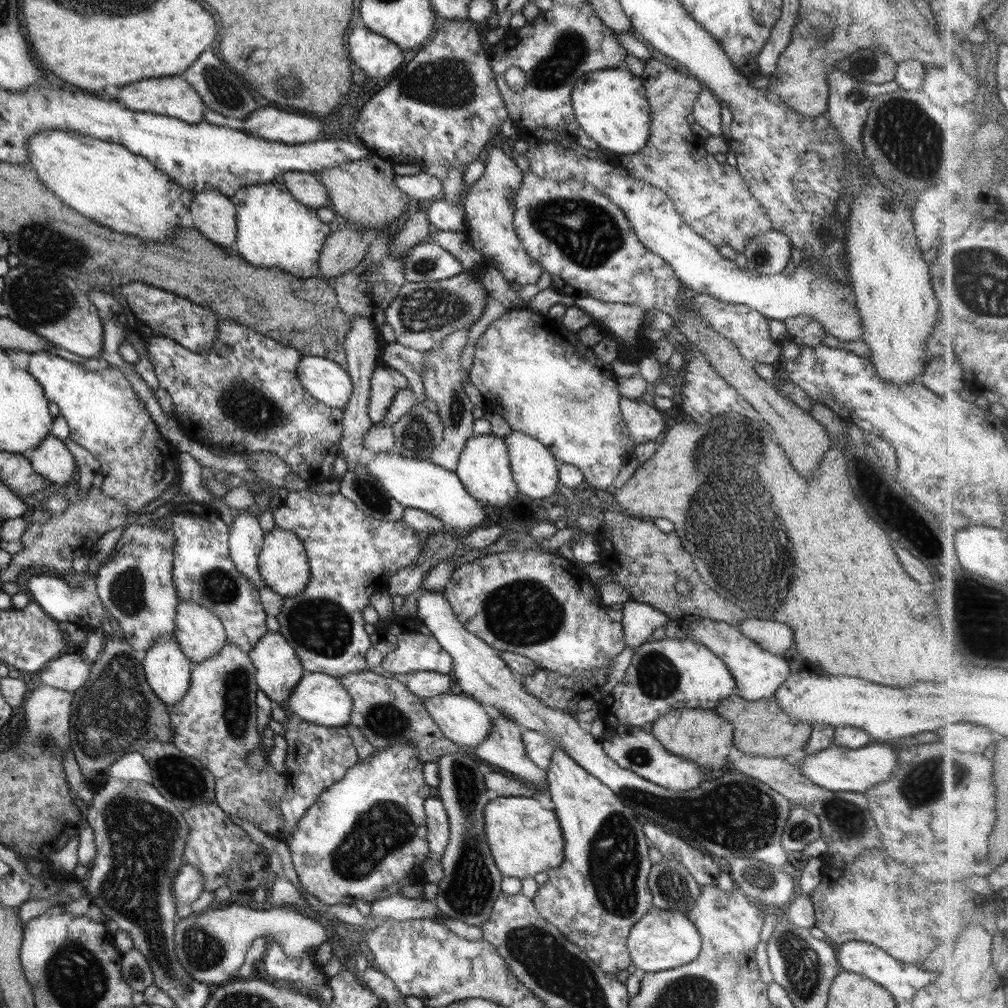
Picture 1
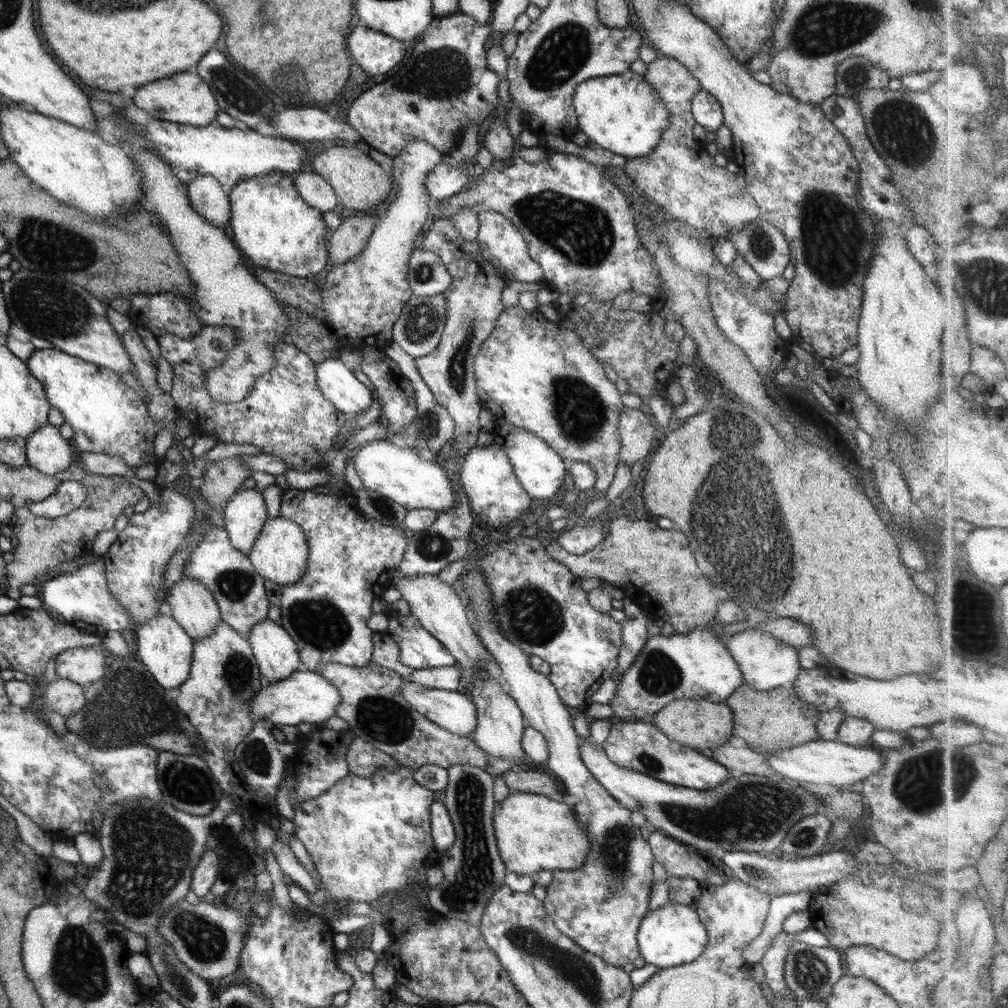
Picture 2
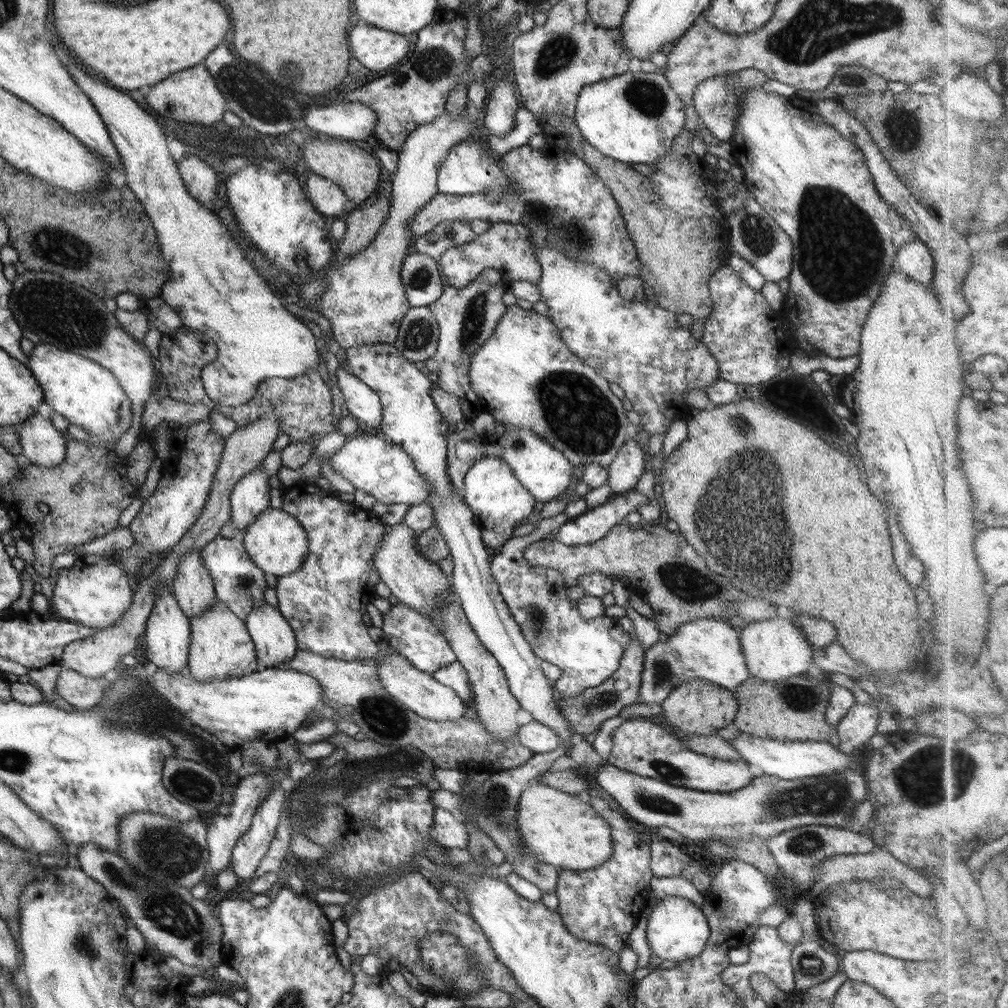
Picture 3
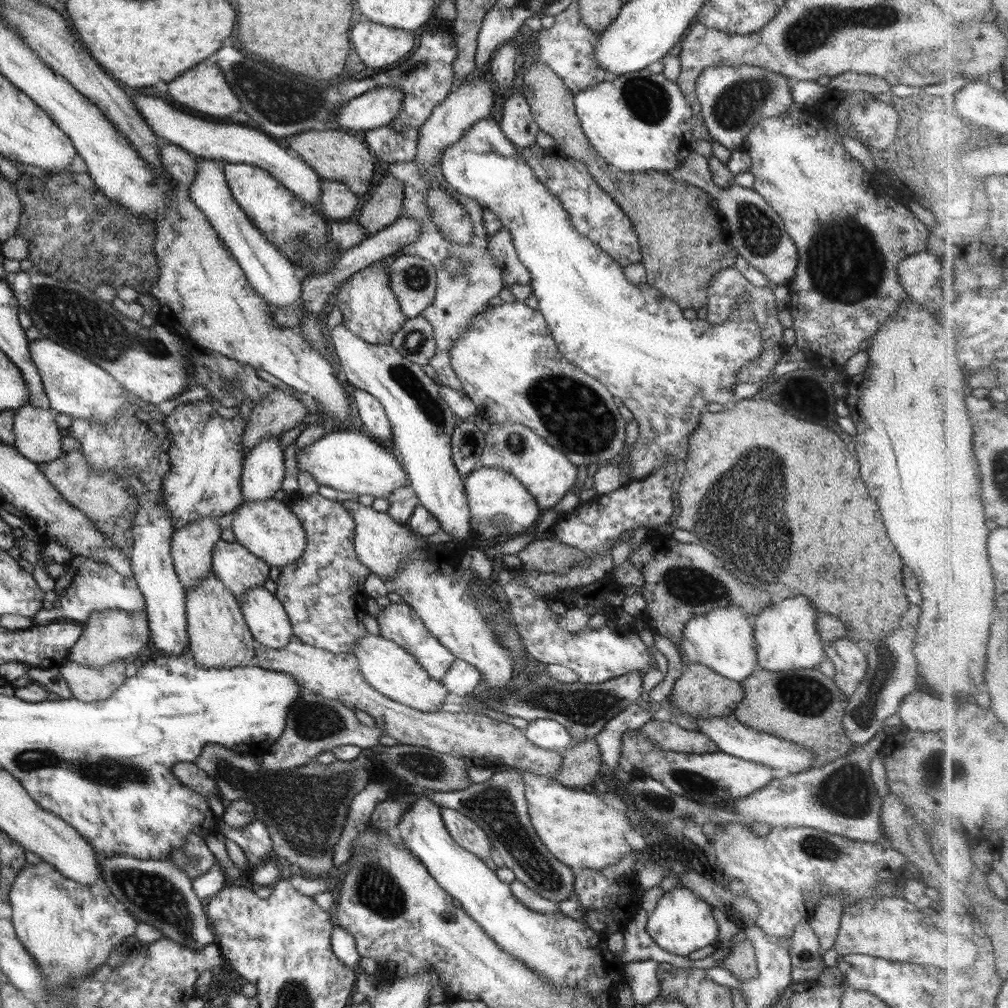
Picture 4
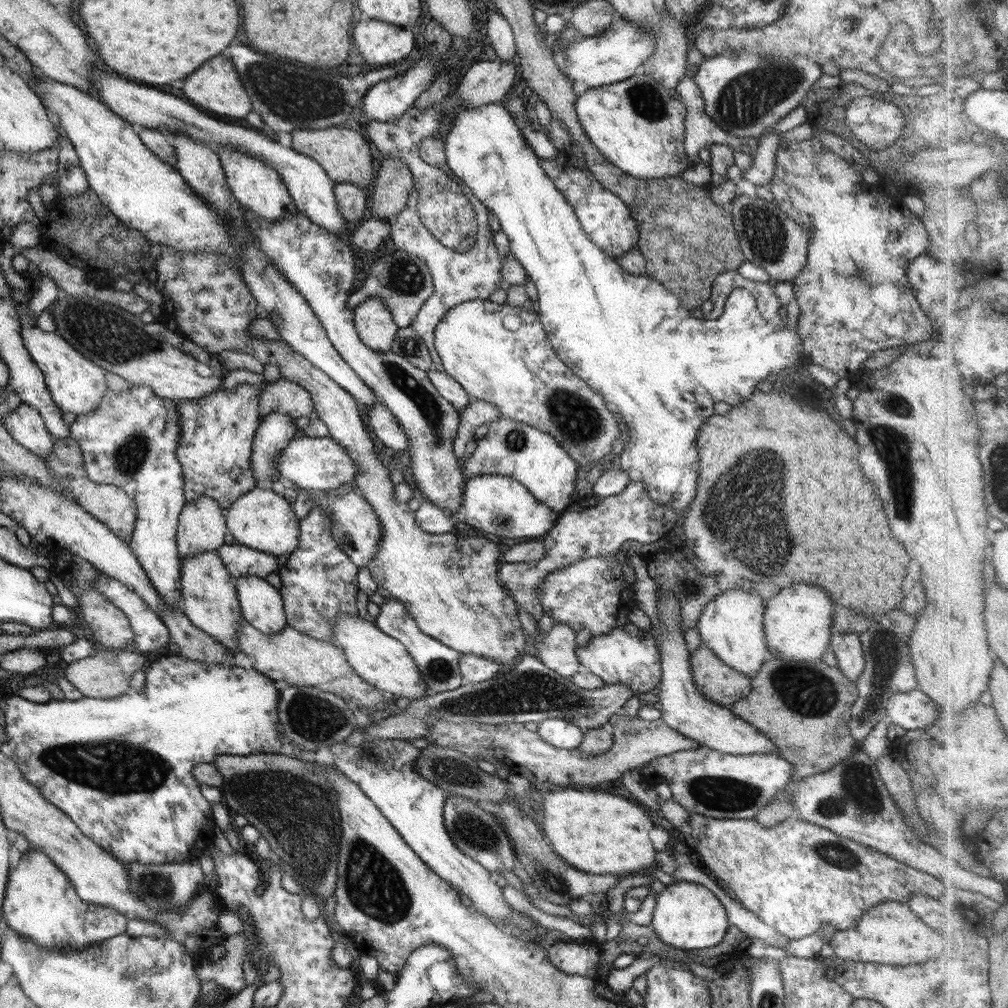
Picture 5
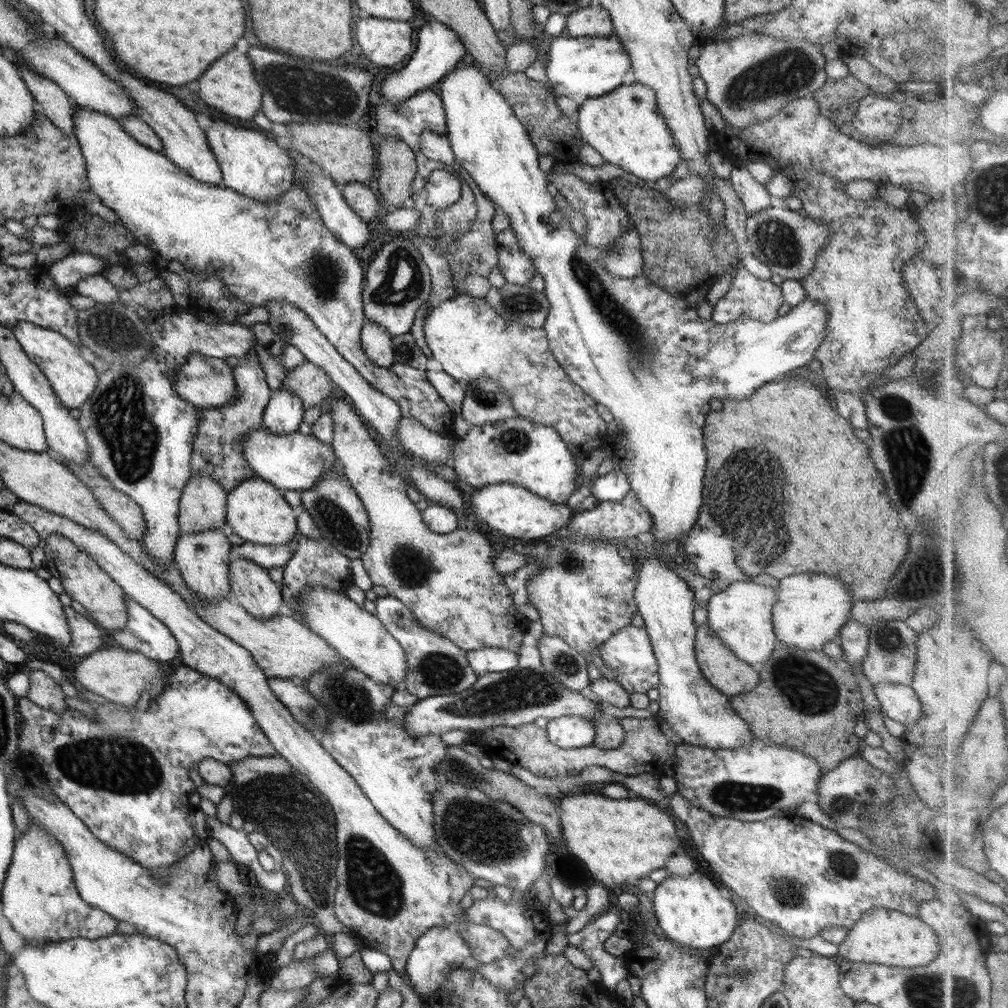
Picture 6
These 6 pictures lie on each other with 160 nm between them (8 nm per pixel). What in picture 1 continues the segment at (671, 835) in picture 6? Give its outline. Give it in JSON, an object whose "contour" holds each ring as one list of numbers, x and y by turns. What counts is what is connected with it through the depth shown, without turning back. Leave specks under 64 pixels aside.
{"contour":[[498,796,484,807,484,831,492,859,503,876,526,878,558,868,564,862,564,834,554,811,540,803,540,798,526,796]]}

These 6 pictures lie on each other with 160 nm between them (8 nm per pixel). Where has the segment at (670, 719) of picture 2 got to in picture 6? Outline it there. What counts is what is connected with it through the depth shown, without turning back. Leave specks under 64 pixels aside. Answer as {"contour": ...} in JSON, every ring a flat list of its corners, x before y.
{"contour":[[707,625,698,626,695,635,695,655,700,667,702,676,714,687,717,688,722,694,728,697,736,696,738,694,750,692,756,688,760,676,756,670,758,667,752,667,748,663,737,658,725,644,717,638,712,629]]}

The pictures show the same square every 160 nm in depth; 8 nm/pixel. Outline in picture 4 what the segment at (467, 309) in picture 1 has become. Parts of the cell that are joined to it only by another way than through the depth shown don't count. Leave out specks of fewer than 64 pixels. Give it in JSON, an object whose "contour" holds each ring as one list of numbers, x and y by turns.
{"contour":[[421,314,408,317,403,327,391,338,390,345,402,357,420,367,428,365,436,353,433,326]]}

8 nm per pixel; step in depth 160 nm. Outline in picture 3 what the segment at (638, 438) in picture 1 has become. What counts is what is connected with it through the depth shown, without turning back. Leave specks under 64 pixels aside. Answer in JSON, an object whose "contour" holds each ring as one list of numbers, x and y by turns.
{"contour":[[626,439,609,464,608,486,614,494,625,494,636,489,640,476,646,468,646,453,638,439]]}

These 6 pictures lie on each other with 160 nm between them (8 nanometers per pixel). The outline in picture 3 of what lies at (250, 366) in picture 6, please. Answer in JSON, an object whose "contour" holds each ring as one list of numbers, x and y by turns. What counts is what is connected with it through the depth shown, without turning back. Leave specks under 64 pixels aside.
{"contour":[[209,419,184,427,172,426,171,455,165,460,156,492,142,503,140,511,129,524,135,543,115,556,132,580,138,582,143,562,160,556,164,550,173,549,196,522,212,490,212,479,221,459,224,440,212,431]]}

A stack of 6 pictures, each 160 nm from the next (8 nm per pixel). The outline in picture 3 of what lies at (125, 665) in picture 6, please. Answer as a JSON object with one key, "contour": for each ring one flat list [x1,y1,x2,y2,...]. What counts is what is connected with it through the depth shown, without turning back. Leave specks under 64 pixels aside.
{"contour":[[61,667,56,683,56,693,60,704,68,702,74,708,86,710,102,700,102,692,110,686,110,681,101,678,88,678,70,668]]}

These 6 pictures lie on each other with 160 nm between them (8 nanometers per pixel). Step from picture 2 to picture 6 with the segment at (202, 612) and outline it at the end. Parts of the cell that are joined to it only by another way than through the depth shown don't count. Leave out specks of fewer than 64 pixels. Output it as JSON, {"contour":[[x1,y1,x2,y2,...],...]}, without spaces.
{"contour":[[197,474,189,478,186,487,182,490,179,501,178,522,180,533,184,532,206,532,213,528,226,529,227,494,220,484,213,478]]}

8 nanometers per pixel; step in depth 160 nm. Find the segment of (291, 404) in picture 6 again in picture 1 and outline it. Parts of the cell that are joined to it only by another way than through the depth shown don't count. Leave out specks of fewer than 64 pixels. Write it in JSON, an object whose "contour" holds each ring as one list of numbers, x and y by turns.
{"contour":[[247,510,240,511,233,521,229,530,230,558,240,574,251,584,255,584,255,588,260,588,258,557,266,532,260,526,259,520,247,513]]}

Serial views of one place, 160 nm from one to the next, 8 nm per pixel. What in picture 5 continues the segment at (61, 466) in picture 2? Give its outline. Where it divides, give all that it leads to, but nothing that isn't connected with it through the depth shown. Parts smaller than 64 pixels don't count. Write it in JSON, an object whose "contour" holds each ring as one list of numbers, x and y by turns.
{"contour":[[23,402,8,413,3,424,24,448,36,456,45,459,52,454,55,443,52,432,44,424,42,414,38,409,32,408,32,405]]}

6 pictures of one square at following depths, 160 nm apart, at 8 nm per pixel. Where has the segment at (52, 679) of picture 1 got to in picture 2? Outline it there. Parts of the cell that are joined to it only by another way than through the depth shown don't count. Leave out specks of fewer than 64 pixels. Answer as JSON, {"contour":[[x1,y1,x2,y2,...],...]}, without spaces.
{"contour":[[100,645,68,649,56,657,57,678,66,678,84,686,96,684,106,674,109,656]]}

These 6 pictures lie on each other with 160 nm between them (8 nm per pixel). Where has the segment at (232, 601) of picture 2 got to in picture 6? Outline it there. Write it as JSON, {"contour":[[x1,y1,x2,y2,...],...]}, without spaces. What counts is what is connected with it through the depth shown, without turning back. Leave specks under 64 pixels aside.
{"contour":[[250,542,234,545,231,548,231,553,233,558,247,558,266,569,283,567,293,555,289,544,272,546,271,544,254,544]]}

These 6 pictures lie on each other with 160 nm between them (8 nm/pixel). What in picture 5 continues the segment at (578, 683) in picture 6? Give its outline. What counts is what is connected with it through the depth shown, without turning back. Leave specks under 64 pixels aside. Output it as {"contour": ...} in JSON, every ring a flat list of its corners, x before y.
{"contour":[[519,604,517,609,522,627,536,644,537,657,549,669,555,670,567,679,575,672,583,670,575,653,577,632,568,628,568,624,554,624,552,629,543,634,539,630,537,619,528,616]]}

